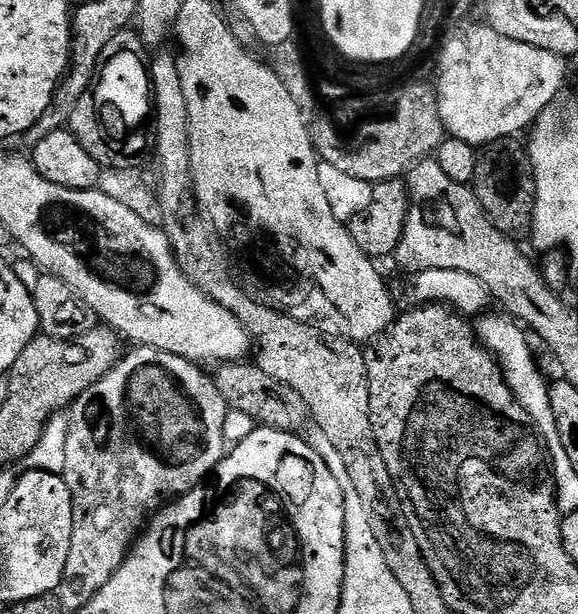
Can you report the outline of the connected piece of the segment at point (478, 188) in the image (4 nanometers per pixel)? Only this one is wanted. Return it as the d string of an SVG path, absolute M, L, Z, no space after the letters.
M521 138L497 139L485 144L478 151L478 164L472 190L487 215L509 239L515 241L530 239L534 224L536 177L527 144Z

